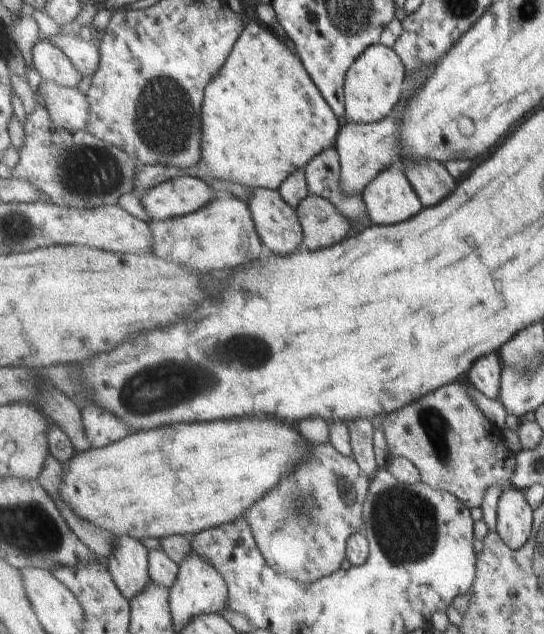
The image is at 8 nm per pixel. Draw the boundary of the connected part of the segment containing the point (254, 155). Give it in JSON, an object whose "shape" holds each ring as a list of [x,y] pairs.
{"shape":[[[248,21],[244,32],[235,44],[233,51],[229,54],[228,60],[224,63],[221,71],[212,79],[212,83],[208,85],[204,95],[204,104],[202,107],[202,148],[204,149],[203,166],[206,167],[211,177],[216,179],[231,180],[235,183],[246,185],[250,190],[254,188],[269,188],[279,190],[281,184],[295,173],[297,170],[305,169],[306,165],[314,158],[329,148],[335,147],[336,139],[340,135],[339,119],[333,111],[332,105],[324,98],[321,90],[310,76],[308,69],[305,67],[305,61],[301,59],[298,51],[288,42],[278,39],[276,34],[263,25],[261,21]]]}

